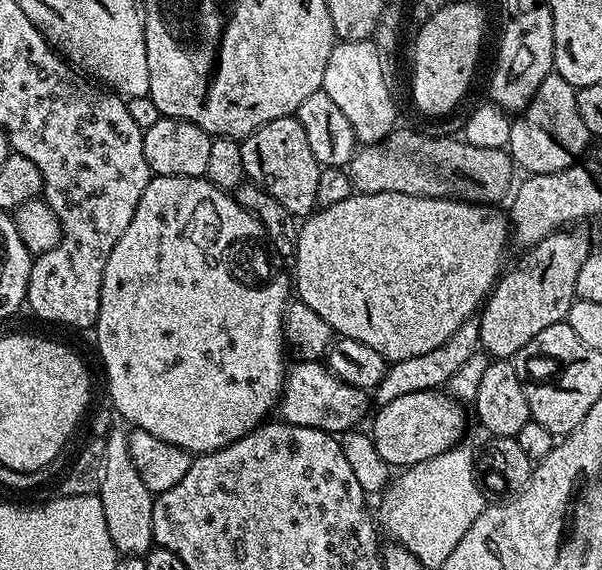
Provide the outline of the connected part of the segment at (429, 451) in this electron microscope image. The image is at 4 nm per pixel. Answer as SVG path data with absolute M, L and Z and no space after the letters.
M440 390L407 393L407 397L382 403L379 407L381 412L372 416L371 436L375 449L393 469L414 467L417 463L434 459L462 440L460 437L465 431L465 413L460 407L451 395Z

